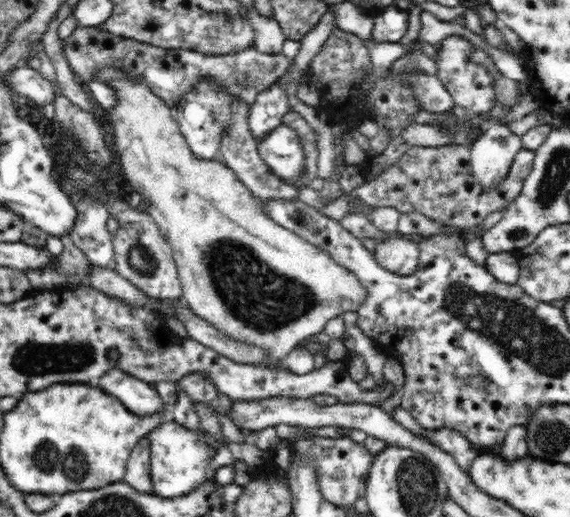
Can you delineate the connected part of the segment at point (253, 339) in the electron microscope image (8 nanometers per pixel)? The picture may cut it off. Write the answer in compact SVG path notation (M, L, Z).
M114 66L98 69L94 75L119 101L111 110L105 110L105 114L109 114L105 120L111 128L119 168L125 180L139 192L147 204L147 214L171 245L183 291L181 299L196 316L223 335L265 349L269 359L280 361L301 340L323 332L332 318L360 310L369 290L357 275L337 263L325 248L309 243L273 220L265 211L263 201L240 181L223 159L201 160L197 157L181 132L175 113L150 86L133 80L129 73Z

